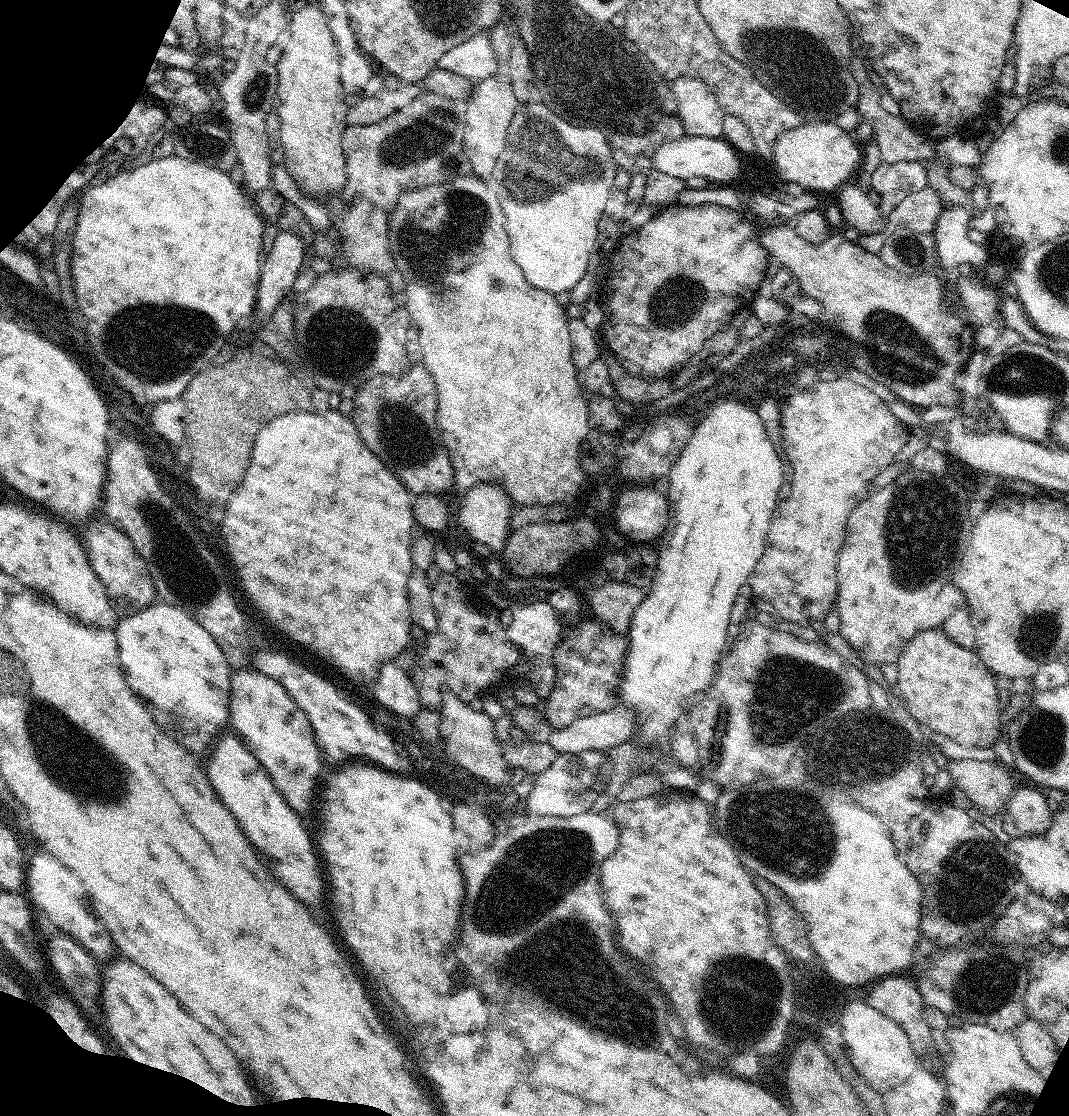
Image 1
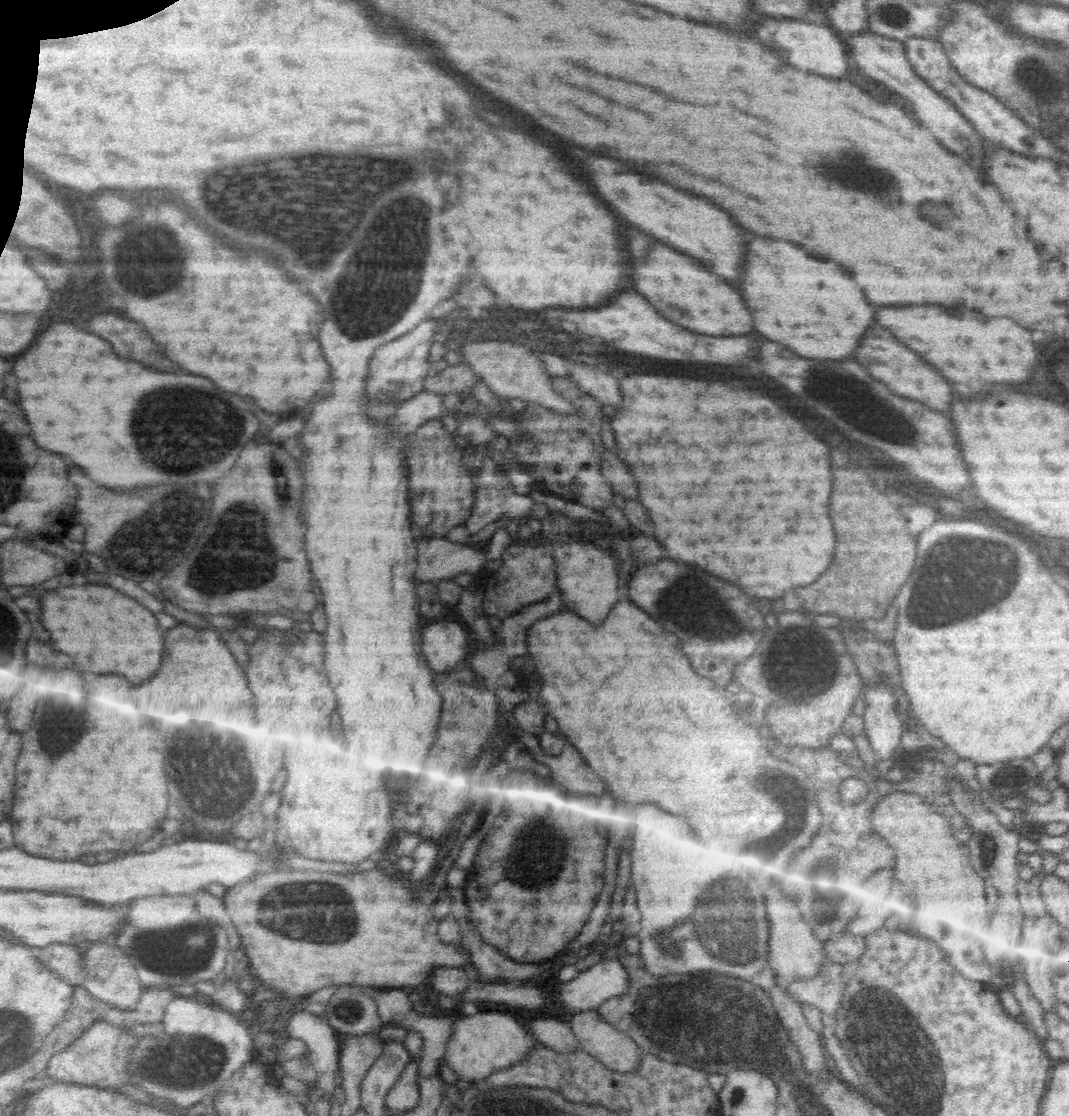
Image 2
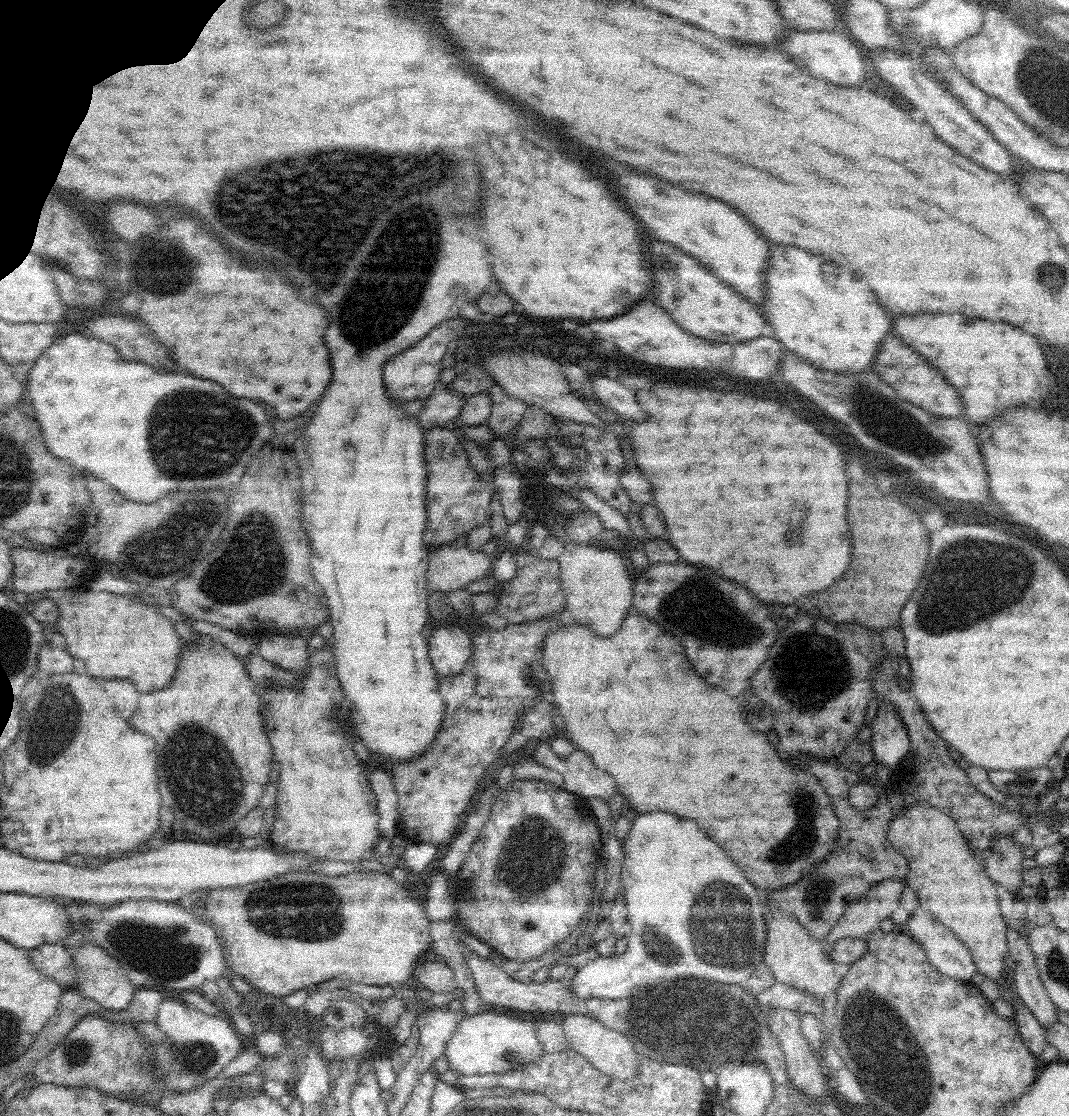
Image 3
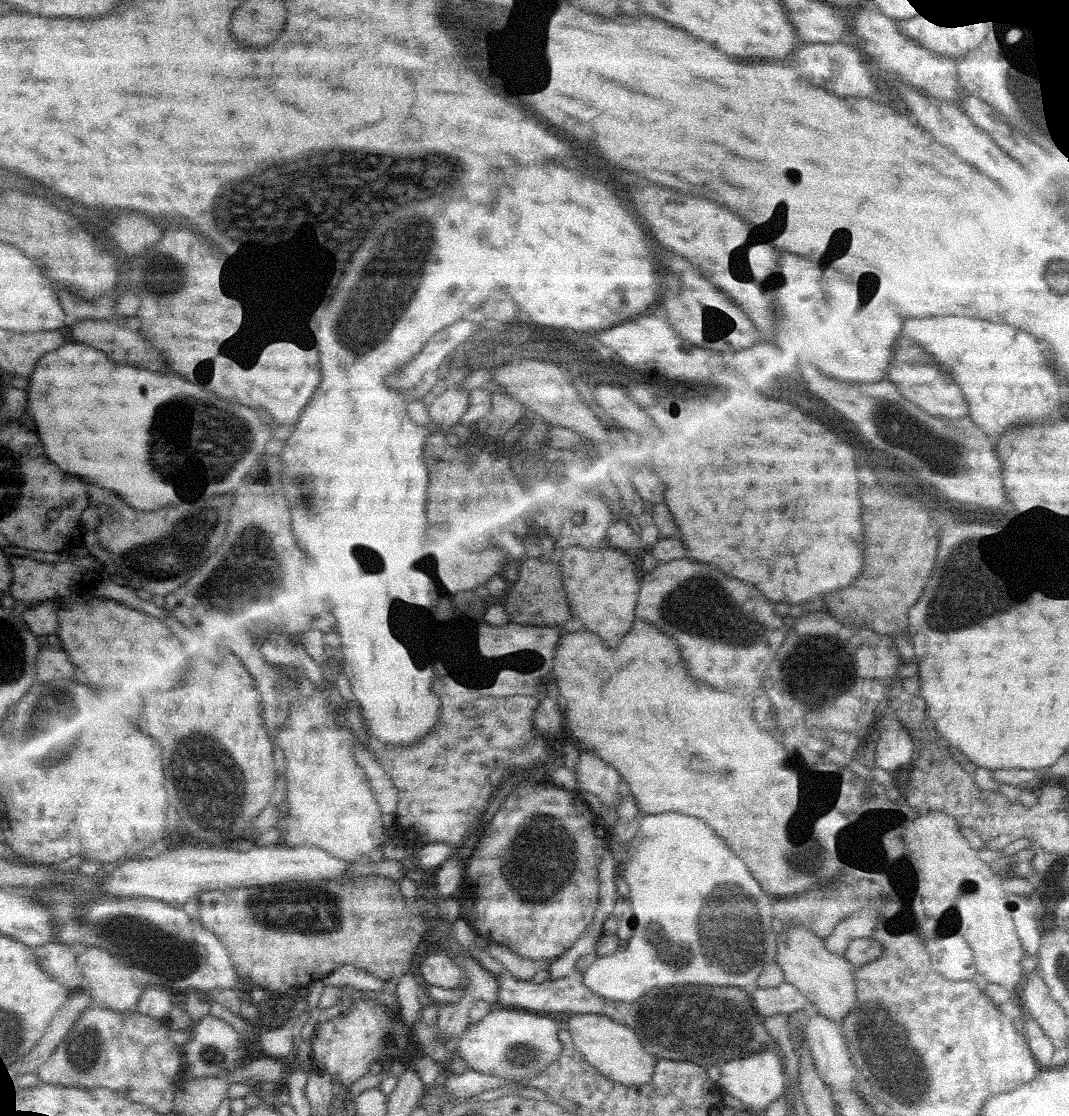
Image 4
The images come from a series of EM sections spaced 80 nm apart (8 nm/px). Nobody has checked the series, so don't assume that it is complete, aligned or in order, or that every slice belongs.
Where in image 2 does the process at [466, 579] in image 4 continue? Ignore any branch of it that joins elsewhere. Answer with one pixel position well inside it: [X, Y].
[438, 559]

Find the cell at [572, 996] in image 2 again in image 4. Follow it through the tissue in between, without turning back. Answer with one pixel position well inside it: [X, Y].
[702, 919]

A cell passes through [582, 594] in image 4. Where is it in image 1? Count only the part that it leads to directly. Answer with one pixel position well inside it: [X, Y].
[484, 512]

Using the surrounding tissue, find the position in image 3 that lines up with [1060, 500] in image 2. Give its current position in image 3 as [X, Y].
[1068, 502]

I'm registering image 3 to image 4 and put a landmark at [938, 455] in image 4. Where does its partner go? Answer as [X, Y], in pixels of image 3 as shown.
[932, 458]

